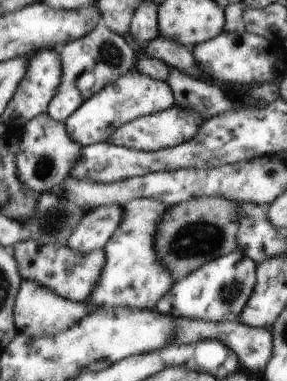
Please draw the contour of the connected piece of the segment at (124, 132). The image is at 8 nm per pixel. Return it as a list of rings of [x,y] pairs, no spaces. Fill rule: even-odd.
[[[172,105],[169,106],[168,110],[159,110],[159,112],[153,112],[152,114],[147,114],[147,116],[135,118],[132,122],[122,125],[109,138],[108,143],[111,143],[112,146],[153,153],[161,149],[175,148],[177,145],[182,145],[186,141],[190,141],[195,136],[195,132],[203,124],[203,120],[199,118],[199,114],[196,114],[195,111]]]

